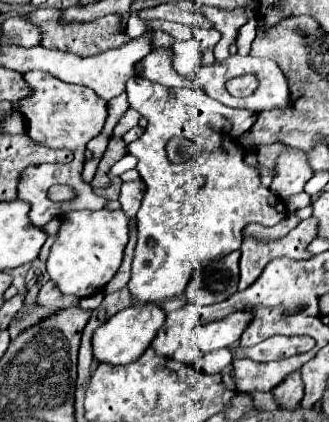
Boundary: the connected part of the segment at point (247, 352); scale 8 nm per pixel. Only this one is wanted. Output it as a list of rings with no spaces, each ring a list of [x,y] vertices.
[[[275,335],[265,339],[263,343],[249,347],[249,349],[241,349],[241,347],[233,347],[233,355],[235,359],[239,357],[251,357],[253,361],[279,361],[291,355],[299,355],[311,349],[311,337],[283,337],[283,335]]]

